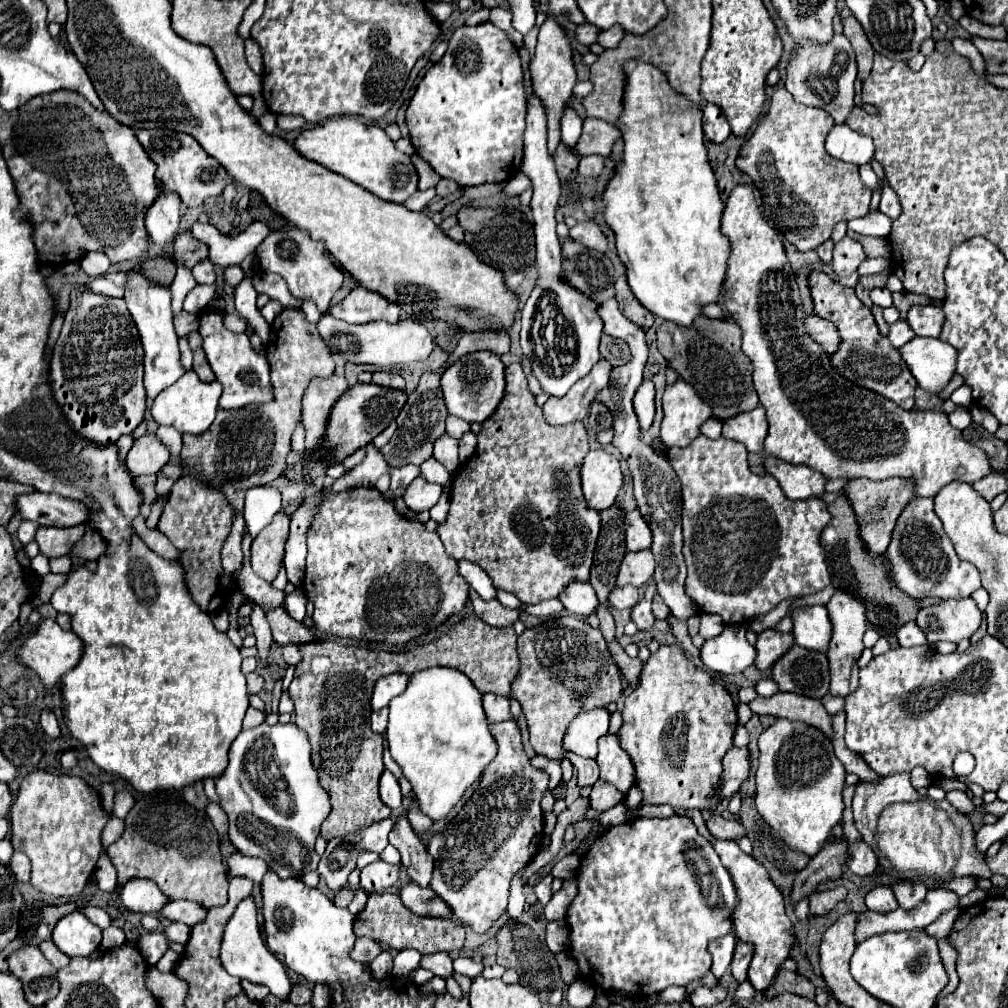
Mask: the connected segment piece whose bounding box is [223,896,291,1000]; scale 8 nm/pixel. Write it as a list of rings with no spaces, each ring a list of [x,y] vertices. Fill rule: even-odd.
[[[253,896],[241,900],[237,910],[233,912],[233,916],[227,920],[227,926],[225,926],[225,964],[223,964],[223,968],[235,978],[267,986],[269,992],[275,994],[279,1000],[285,1000],[287,992],[291,990],[291,980],[287,976],[287,970],[285,970],[283,962],[275,954],[269,952],[269,948],[265,946],[265,942],[261,938],[259,922],[257,922],[257,906],[255,906]]]

